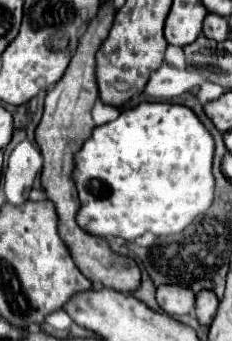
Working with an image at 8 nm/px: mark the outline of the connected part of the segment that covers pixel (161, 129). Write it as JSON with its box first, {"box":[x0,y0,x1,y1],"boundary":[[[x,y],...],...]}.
{"box":[72,103,214,241],"boundary":[[[140,103],[124,109],[116,121],[96,127],[74,155],[72,181],[80,199],[78,225],[98,237],[114,235],[126,241],[134,241],[148,231],[154,235],[180,233],[214,201],[212,155],[214,139],[192,109],[176,103]]]}

